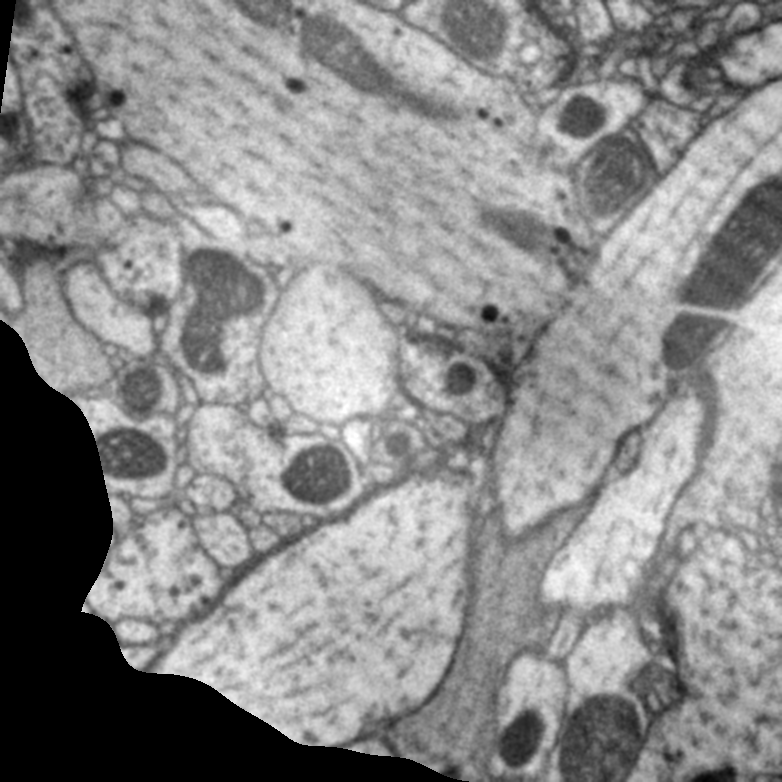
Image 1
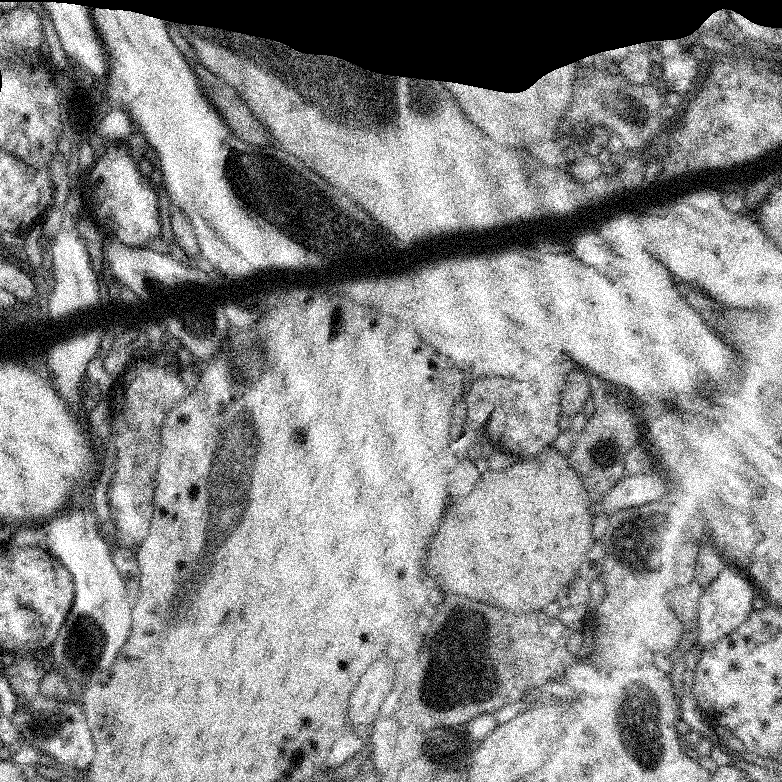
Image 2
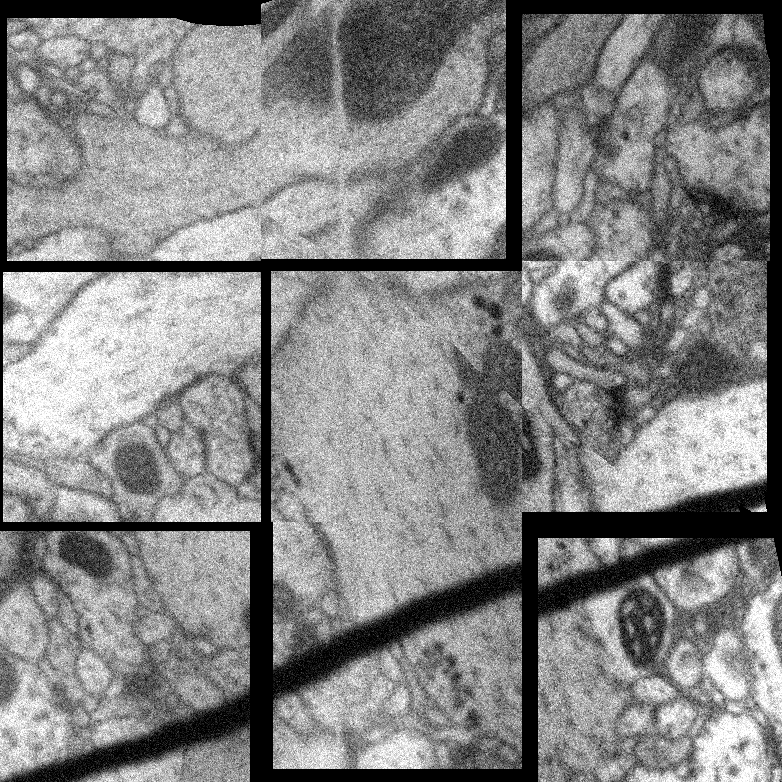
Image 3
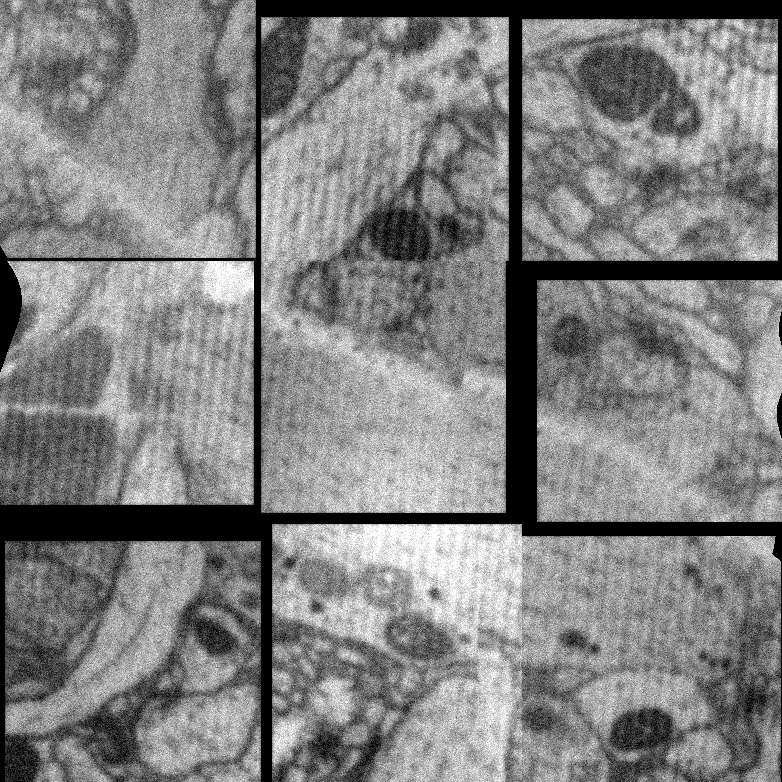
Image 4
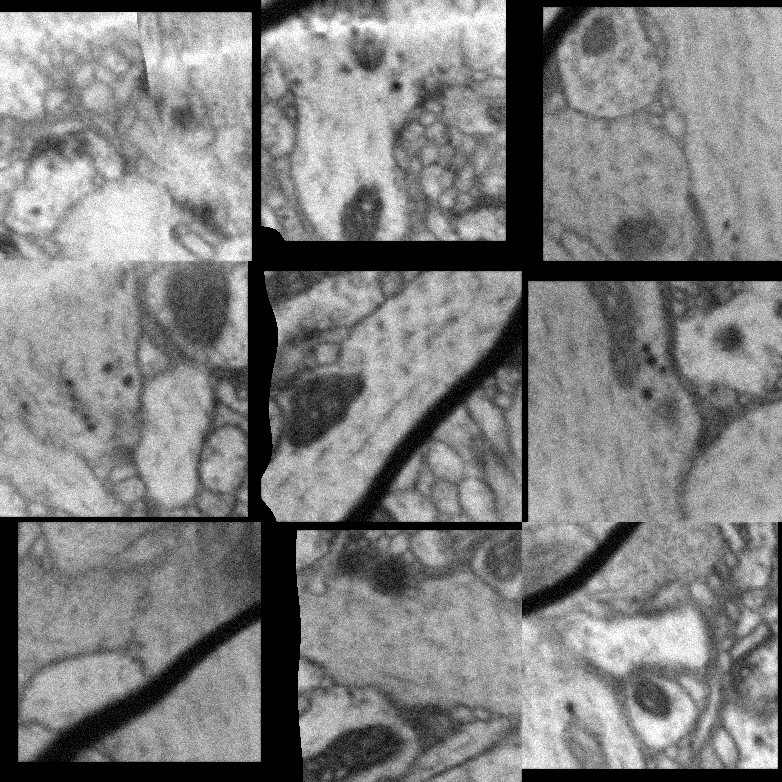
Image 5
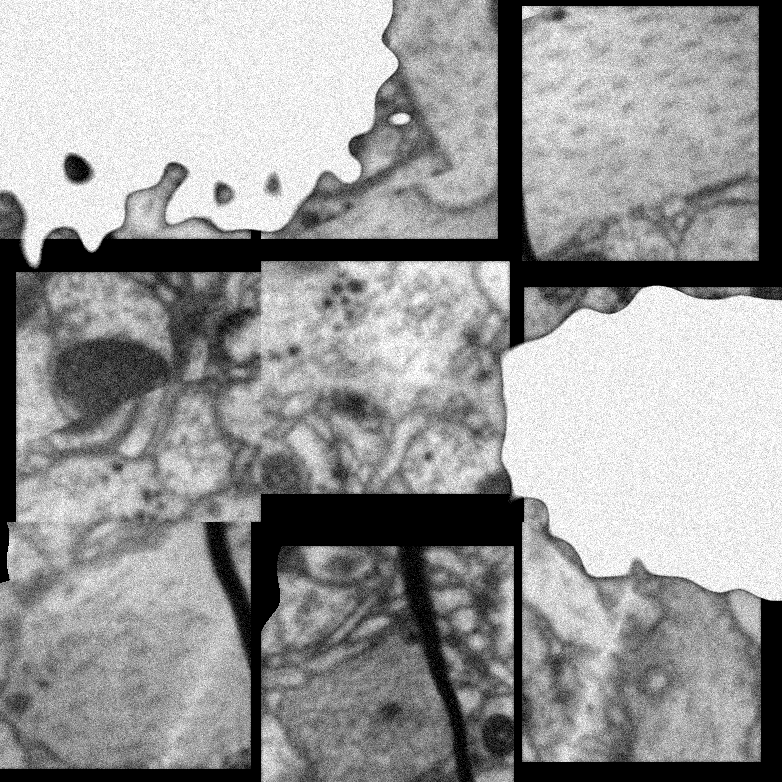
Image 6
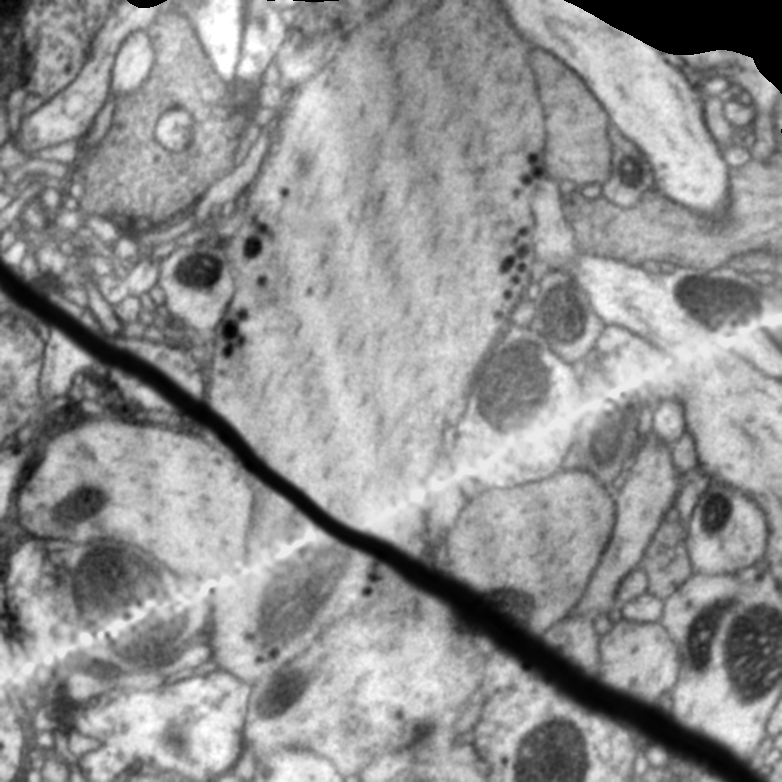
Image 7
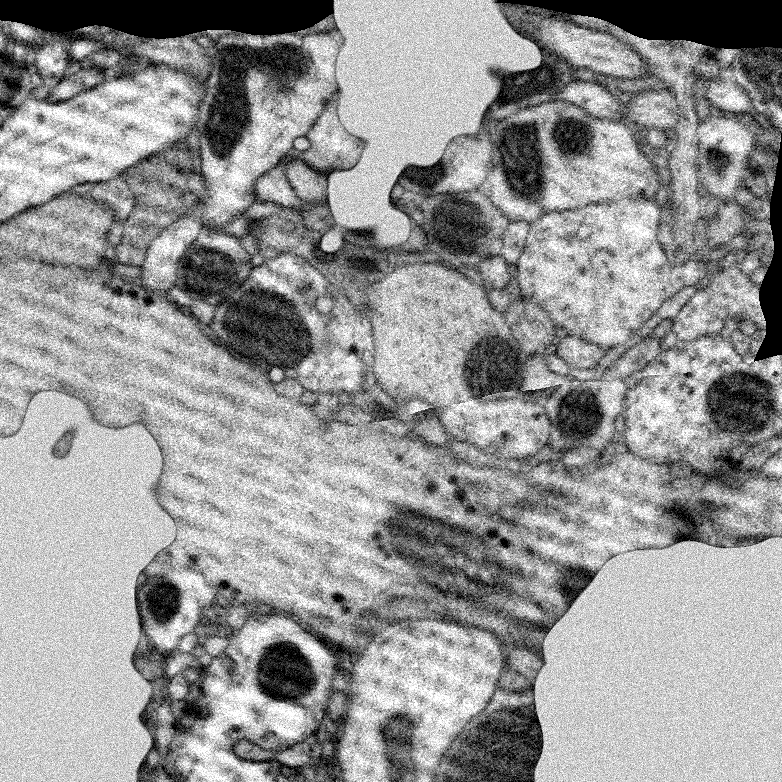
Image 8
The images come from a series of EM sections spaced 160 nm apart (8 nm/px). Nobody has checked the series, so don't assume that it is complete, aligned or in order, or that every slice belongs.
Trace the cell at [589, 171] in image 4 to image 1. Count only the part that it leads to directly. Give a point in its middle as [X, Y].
[209, 494]

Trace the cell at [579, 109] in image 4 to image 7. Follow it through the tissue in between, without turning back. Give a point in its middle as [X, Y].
[726, 534]

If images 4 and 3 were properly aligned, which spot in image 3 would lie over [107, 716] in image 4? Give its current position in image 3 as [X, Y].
[612, 154]

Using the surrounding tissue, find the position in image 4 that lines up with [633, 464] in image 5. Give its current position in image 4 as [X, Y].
[460, 605]

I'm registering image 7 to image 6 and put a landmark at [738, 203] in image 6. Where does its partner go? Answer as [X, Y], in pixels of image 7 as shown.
[445, 561]

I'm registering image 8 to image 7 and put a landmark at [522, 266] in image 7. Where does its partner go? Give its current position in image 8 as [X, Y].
[168, 313]

